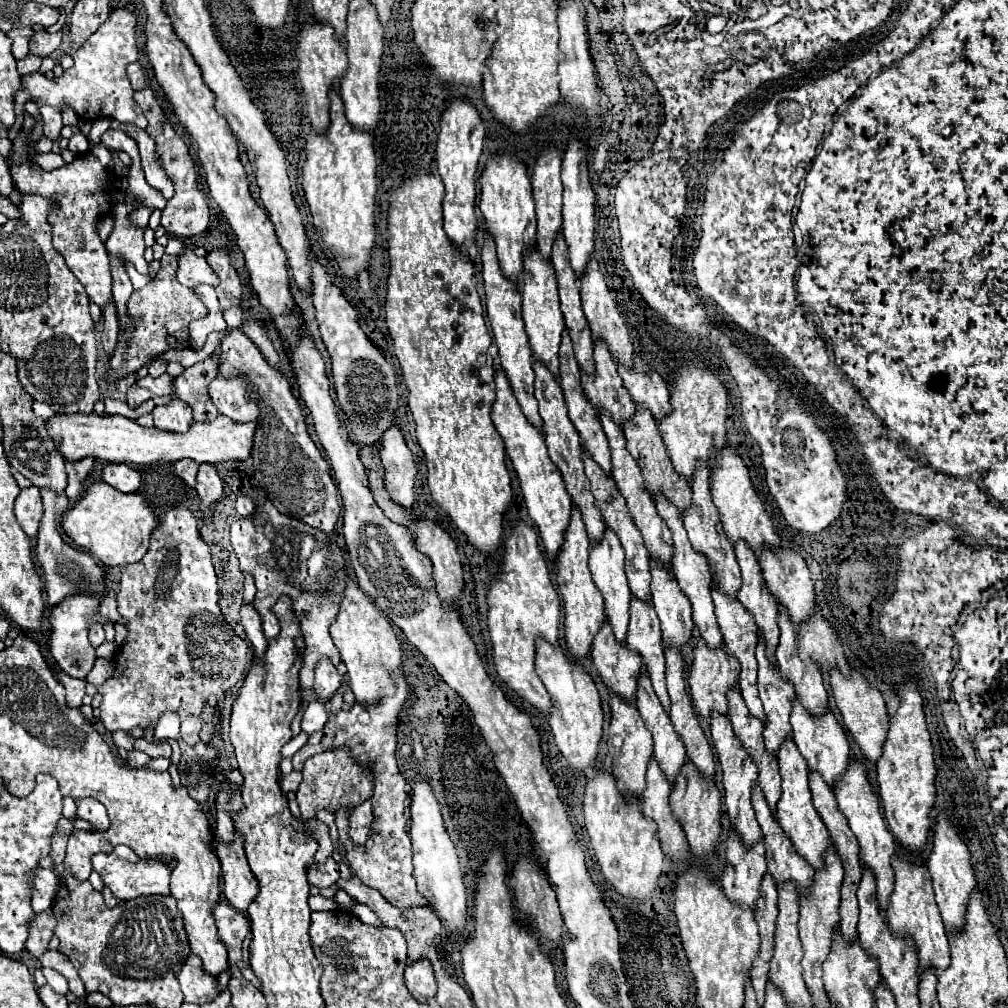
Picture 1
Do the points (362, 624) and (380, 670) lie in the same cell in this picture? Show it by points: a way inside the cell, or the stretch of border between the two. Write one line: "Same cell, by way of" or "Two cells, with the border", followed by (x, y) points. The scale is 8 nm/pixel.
Same cell, by way of (367, 648)

